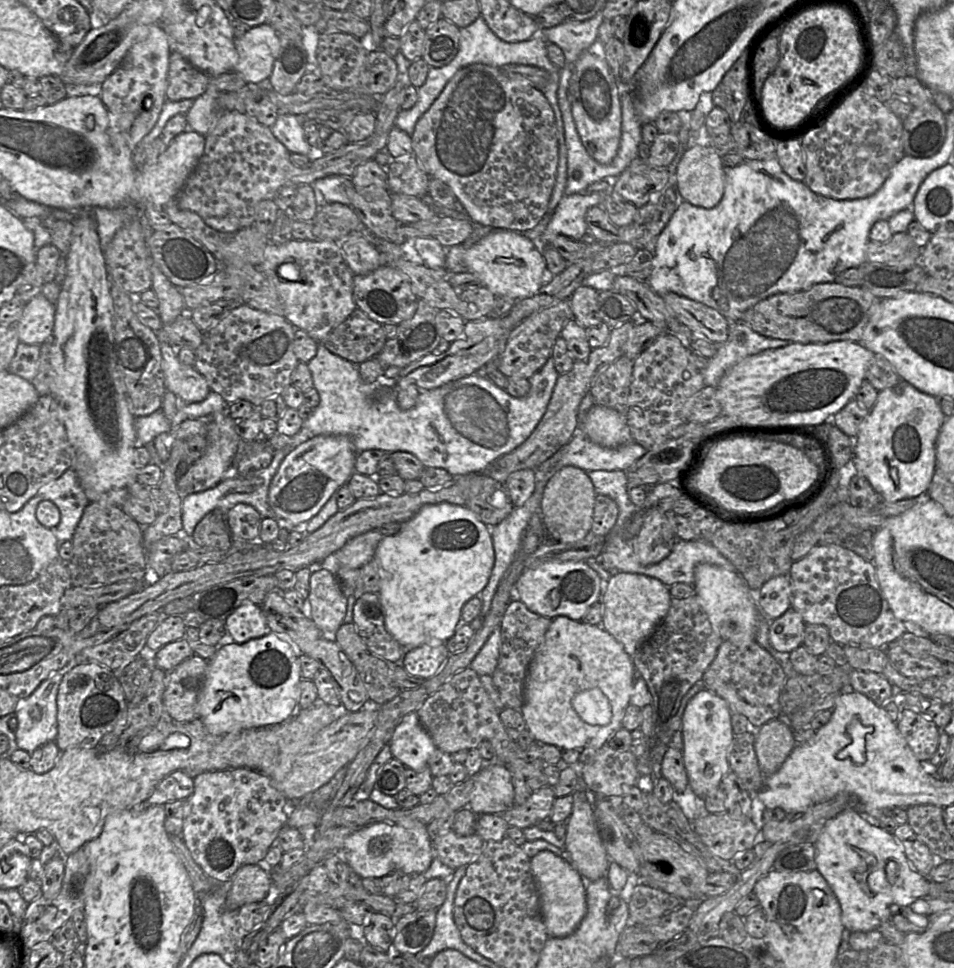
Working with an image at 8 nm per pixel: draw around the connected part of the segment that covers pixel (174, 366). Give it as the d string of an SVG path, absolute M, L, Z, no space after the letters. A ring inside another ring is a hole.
M160 342L165 389L174 393L181 402L203 401L211 391L205 378L193 367L182 364L176 349Z

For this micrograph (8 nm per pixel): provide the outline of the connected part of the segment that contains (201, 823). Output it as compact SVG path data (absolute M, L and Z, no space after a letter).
M248 768L204 772L193 778L194 791L187 799L182 838L193 860L218 884L229 884L237 870L246 864L263 865L280 830L287 825L288 800L275 789L267 776Z

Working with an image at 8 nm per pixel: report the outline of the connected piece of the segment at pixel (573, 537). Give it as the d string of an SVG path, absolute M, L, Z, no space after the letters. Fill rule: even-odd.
M565 466L557 470L546 484L541 503L547 535L557 543L571 544L584 539L593 523L596 492L586 471Z

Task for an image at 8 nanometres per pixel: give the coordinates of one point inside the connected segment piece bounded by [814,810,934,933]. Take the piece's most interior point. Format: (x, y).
(851, 853)

